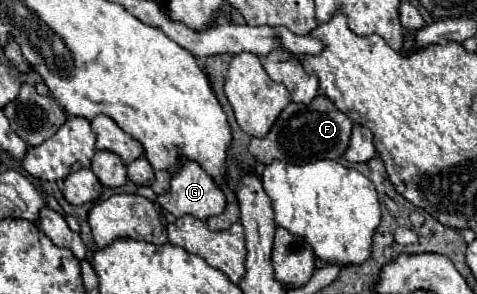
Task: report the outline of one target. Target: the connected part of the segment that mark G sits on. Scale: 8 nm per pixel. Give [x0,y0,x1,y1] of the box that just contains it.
[158,160,226,220]

